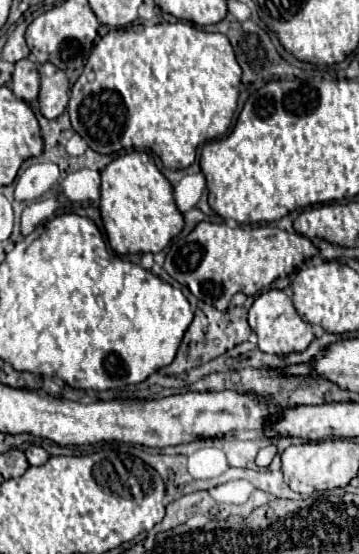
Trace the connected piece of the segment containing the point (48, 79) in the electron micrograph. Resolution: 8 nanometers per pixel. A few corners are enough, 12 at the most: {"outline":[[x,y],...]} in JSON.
{"outline":[[53,63],[39,65],[41,113],[67,109],[69,79]]}

